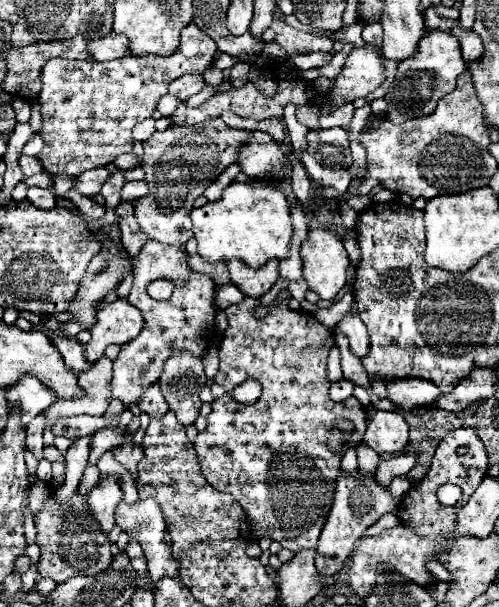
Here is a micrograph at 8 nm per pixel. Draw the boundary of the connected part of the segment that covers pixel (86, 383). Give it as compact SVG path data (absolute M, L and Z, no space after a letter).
M106 355L98 359L88 371L78 375L80 387L88 393L80 399L72 401L56 401L52 403L42 415L48 421L76 417L76 415L104 415L108 409L112 395L110 395L110 381L112 381L112 359Z

